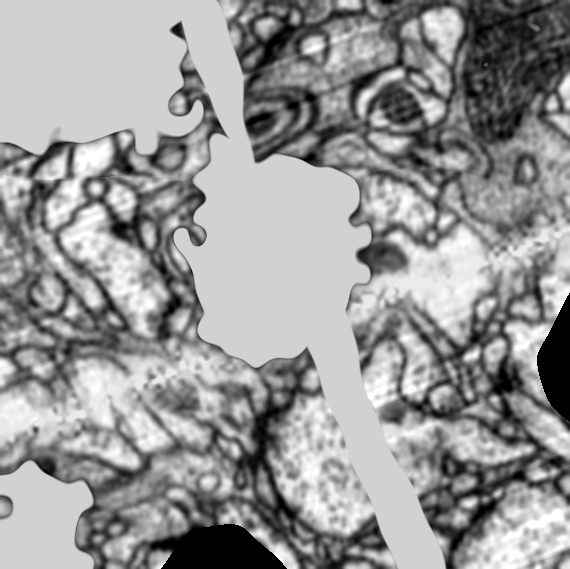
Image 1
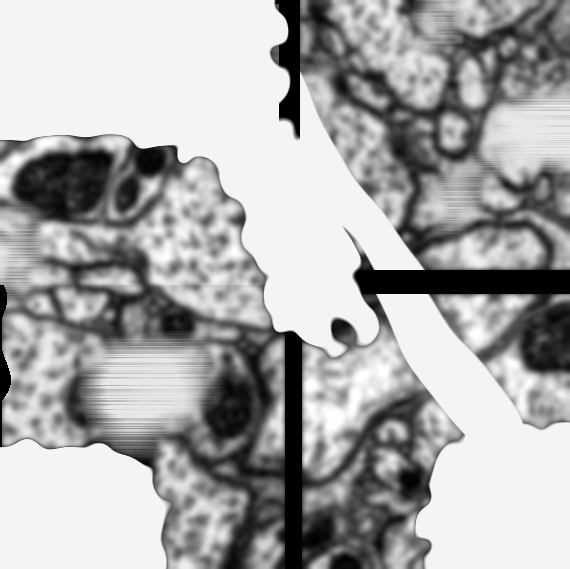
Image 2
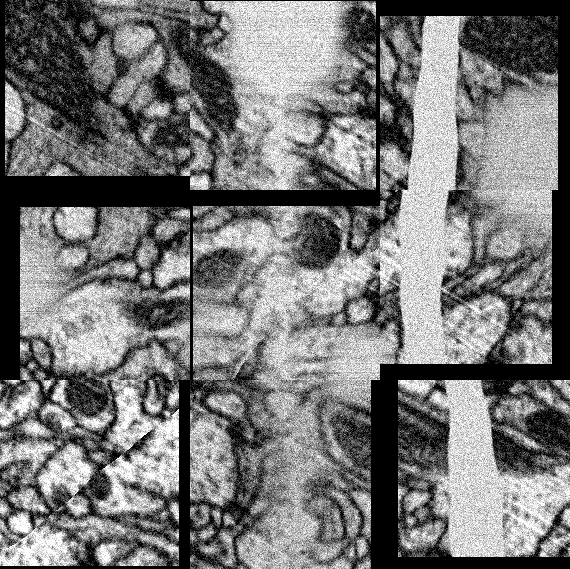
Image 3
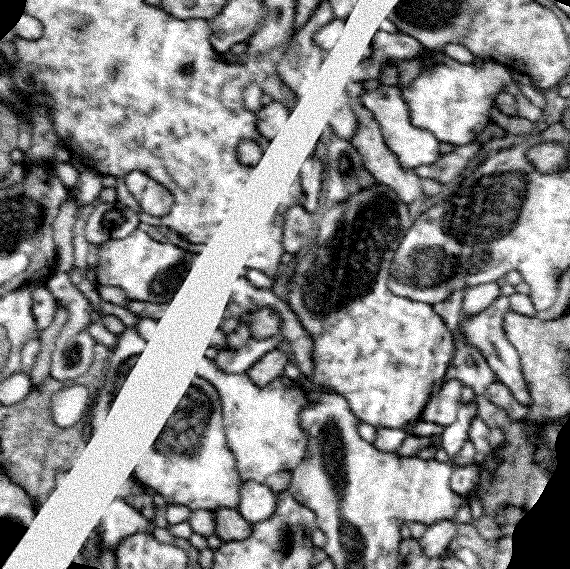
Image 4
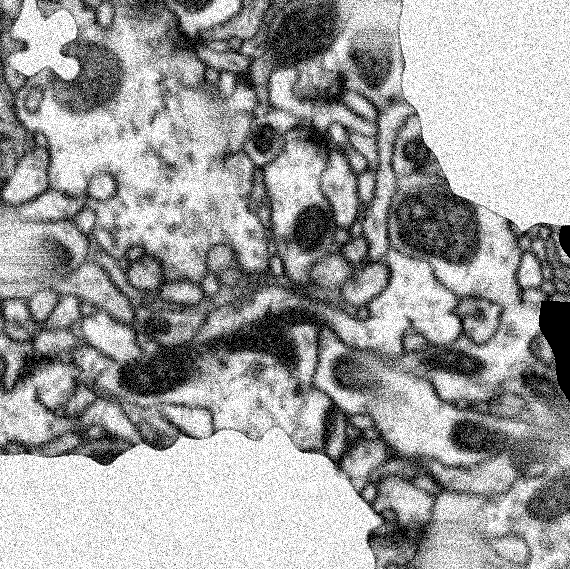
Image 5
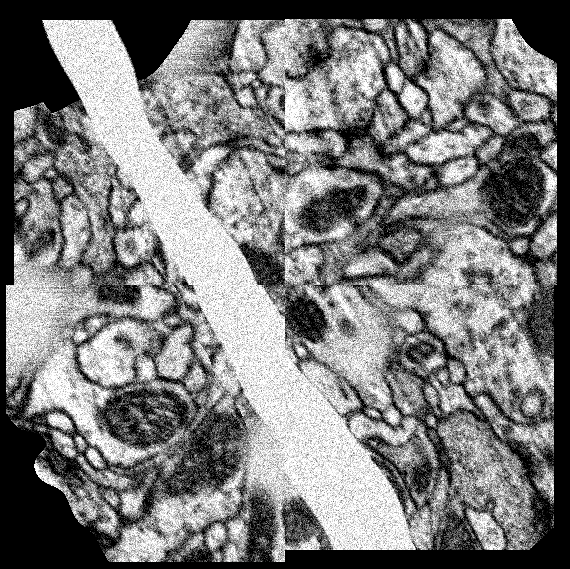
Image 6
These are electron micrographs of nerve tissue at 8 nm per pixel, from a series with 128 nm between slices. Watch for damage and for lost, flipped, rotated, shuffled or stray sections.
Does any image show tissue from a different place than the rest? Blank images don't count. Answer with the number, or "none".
2

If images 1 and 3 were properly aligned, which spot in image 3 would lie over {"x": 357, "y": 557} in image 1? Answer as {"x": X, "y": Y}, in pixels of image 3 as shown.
{"x": 165, "y": 547}

